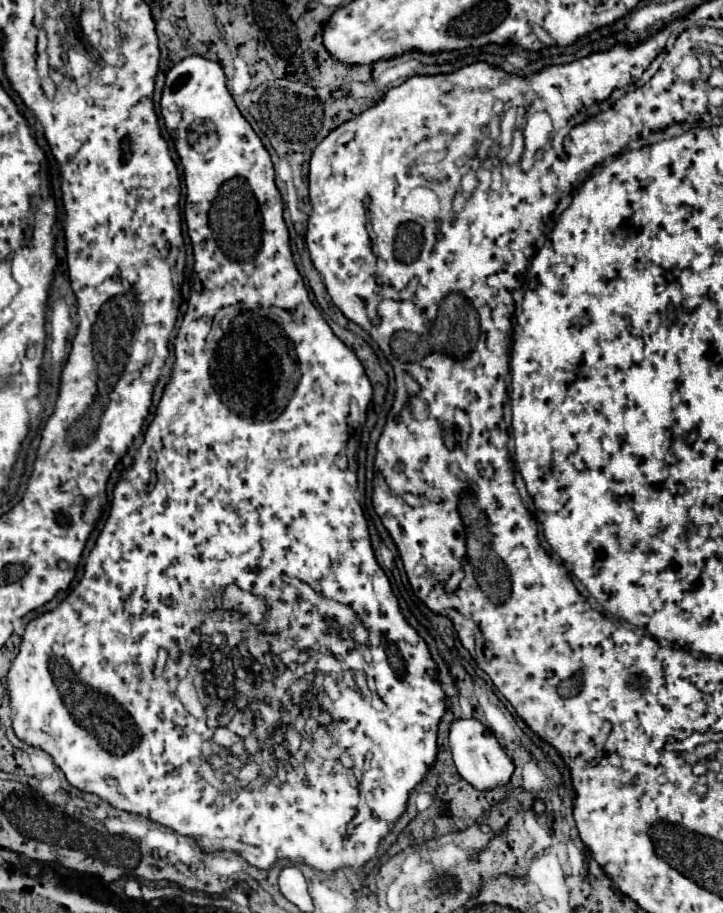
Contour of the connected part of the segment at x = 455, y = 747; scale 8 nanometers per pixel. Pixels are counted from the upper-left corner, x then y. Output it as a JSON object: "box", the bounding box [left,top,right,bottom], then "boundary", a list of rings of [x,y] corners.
{"box":[449,718,515,792],"boundary":[[[469,718],[469,720],[457,720],[451,726],[451,734],[449,734],[449,744],[451,744],[451,752],[453,752],[453,760],[455,766],[459,770],[459,774],[479,792],[487,792],[487,790],[497,790],[503,784],[509,782],[509,778],[515,772],[515,764],[513,760],[507,756],[505,748],[499,744],[499,740],[493,736],[493,732],[489,728],[485,728],[479,720]]]}

